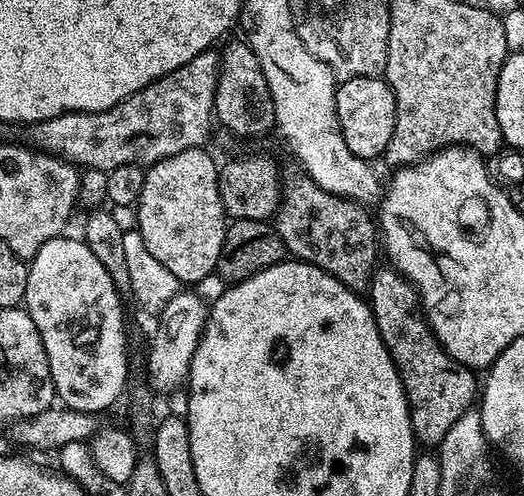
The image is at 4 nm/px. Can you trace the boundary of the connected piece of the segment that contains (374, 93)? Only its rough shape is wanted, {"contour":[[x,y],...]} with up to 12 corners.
{"contour":[[382,76],[335,90],[341,135],[353,155],[386,154],[395,100]]}

